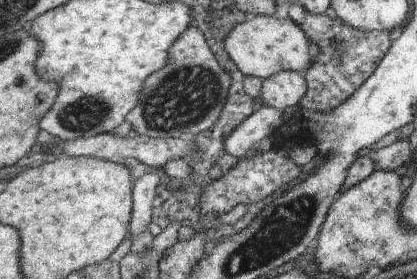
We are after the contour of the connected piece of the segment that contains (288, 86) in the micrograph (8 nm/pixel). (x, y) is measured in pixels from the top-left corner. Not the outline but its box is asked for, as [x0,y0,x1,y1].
[260,71,307,112]

